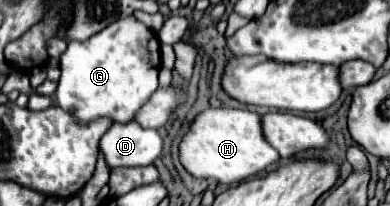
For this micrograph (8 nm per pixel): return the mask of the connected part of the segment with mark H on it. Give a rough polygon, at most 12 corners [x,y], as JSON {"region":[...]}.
{"region":[[207,109],[179,147],[193,177],[235,185],[281,159],[261,117]]}

